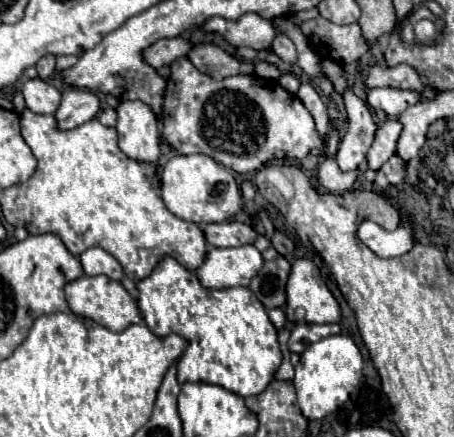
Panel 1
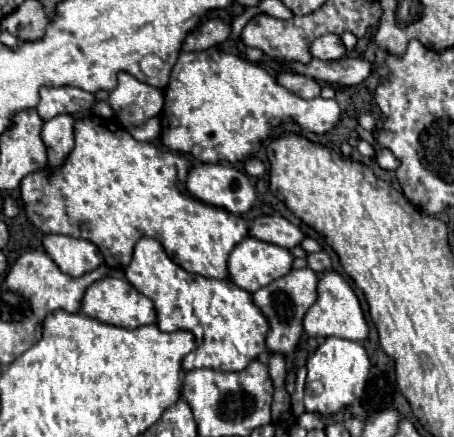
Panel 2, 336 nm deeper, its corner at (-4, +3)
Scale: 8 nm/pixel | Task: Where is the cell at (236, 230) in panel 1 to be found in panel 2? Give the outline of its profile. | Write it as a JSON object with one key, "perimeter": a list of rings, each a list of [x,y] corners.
{"perimeter":[[[261,216],[251,222],[251,236],[283,246],[283,248],[295,248],[301,244],[305,234],[299,226],[289,222],[283,216]]]}

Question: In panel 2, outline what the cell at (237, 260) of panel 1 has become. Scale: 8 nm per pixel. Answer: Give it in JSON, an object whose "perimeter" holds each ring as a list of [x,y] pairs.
{"perimeter":[[[247,236],[229,256],[229,276],[239,288],[253,294],[279,276],[285,276],[293,266],[293,260],[295,258],[287,248]]]}

